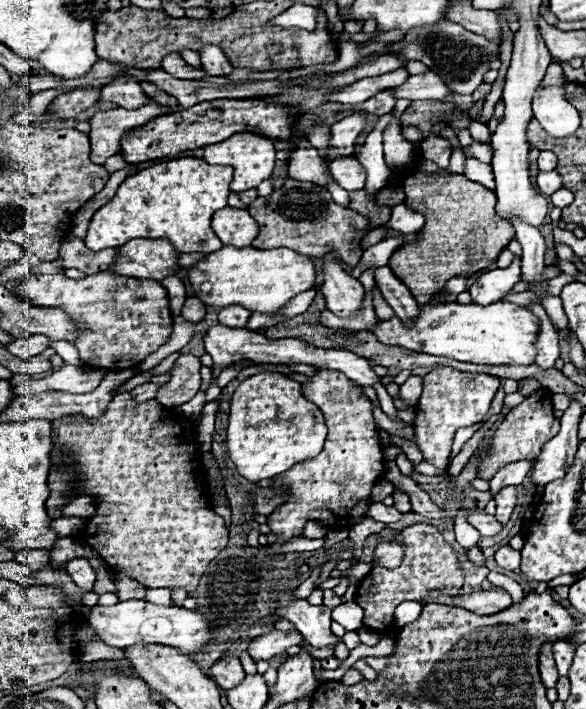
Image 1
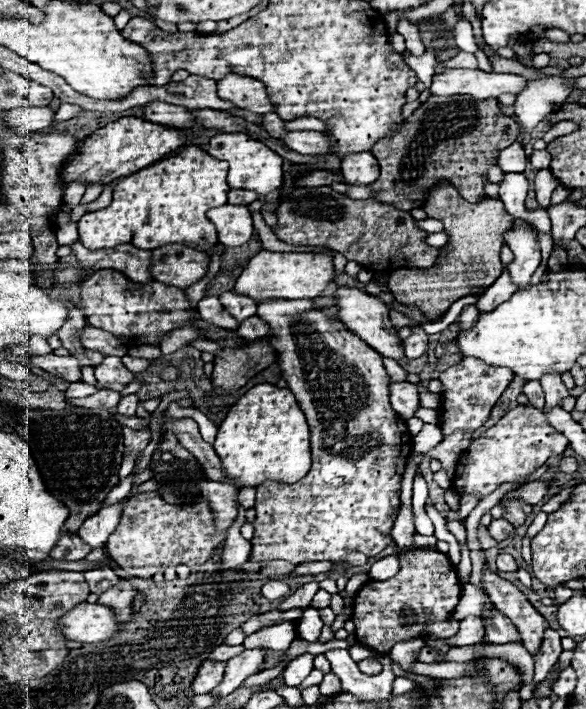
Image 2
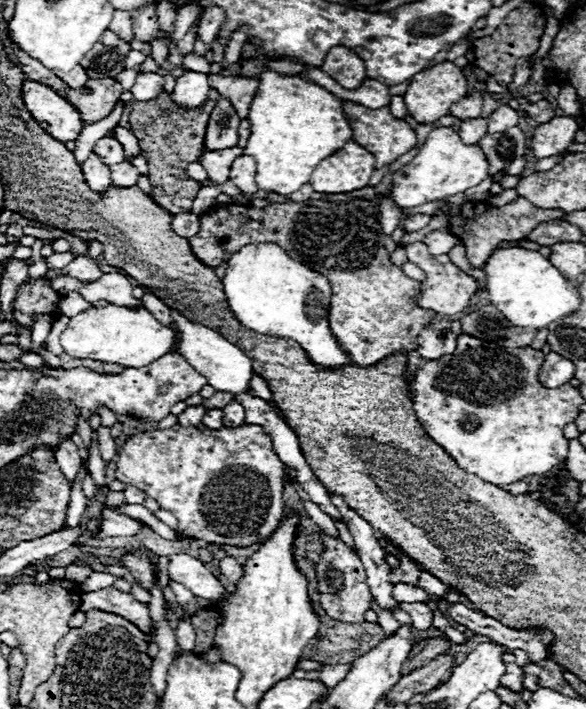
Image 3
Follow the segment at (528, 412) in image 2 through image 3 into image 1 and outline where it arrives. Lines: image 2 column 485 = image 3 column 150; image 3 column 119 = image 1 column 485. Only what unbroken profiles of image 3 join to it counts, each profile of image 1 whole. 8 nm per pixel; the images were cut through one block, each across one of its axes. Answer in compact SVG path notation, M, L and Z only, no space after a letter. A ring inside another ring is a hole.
M540 388L538 392L534 392L532 396L528 396L520 406L516 406L510 414L506 414L504 422L500 424L500 428L496 430L492 444L486 452L486 456L478 462L478 478L482 480L490 480L502 466L510 464L510 462L518 462L518 460L536 460L536 456L540 454L544 442L548 442L552 436L558 434L560 430L560 422L558 418L554 418L554 408L552 408L552 392L546 388Z

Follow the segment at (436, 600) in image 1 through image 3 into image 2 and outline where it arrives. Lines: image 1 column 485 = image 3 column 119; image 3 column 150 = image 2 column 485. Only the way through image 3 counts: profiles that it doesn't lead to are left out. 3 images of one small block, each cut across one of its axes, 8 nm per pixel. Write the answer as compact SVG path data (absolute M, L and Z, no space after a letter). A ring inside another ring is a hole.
M494 610L494 618L484 620L484 626L486 626L486 642L508 644L520 640L520 634L514 628L514 624L510 624L510 620L506 620L506 616L502 616L498 610Z

